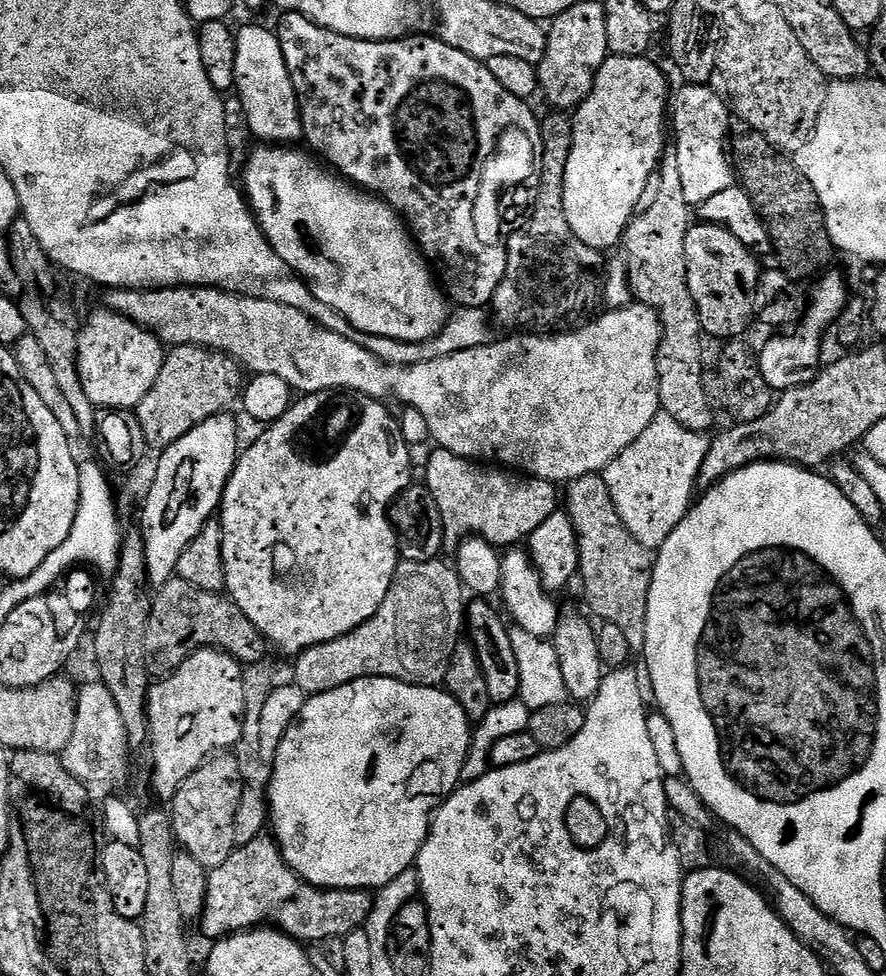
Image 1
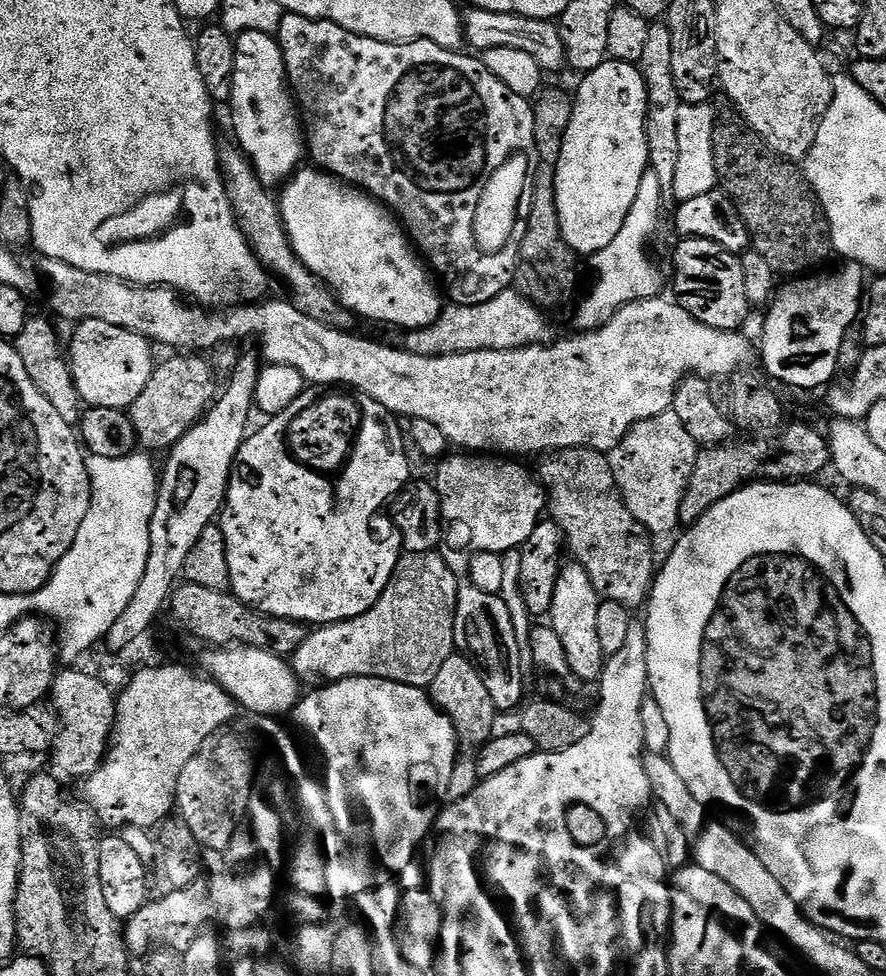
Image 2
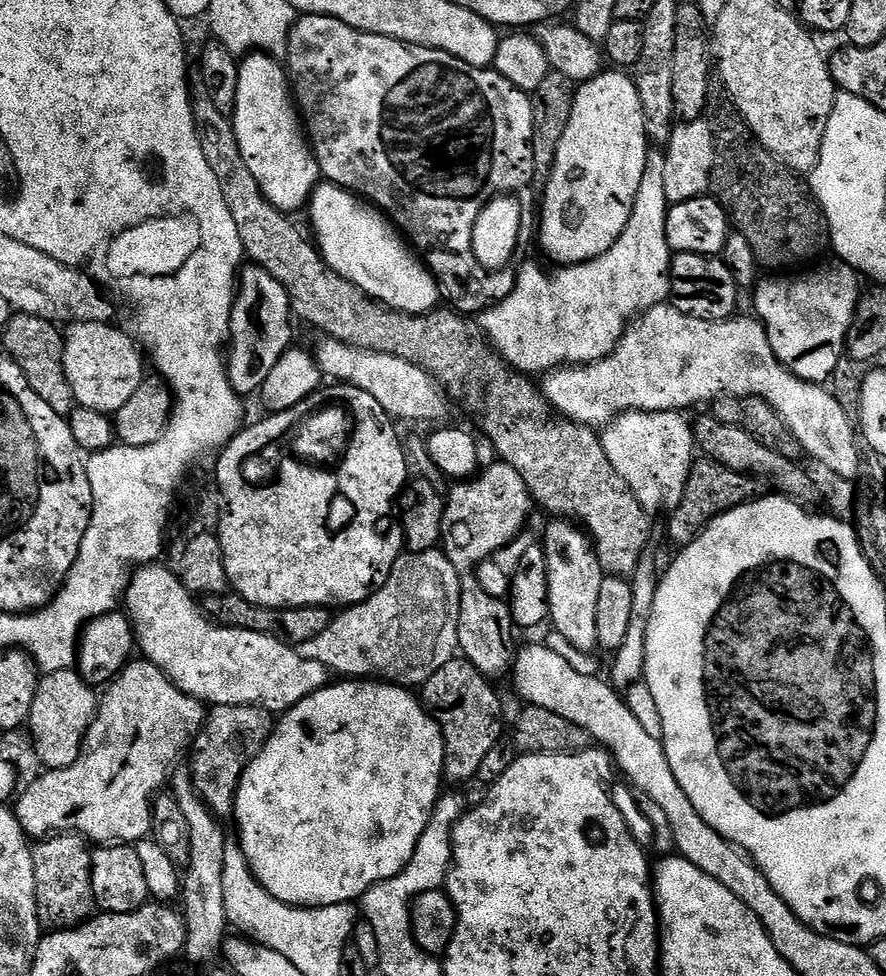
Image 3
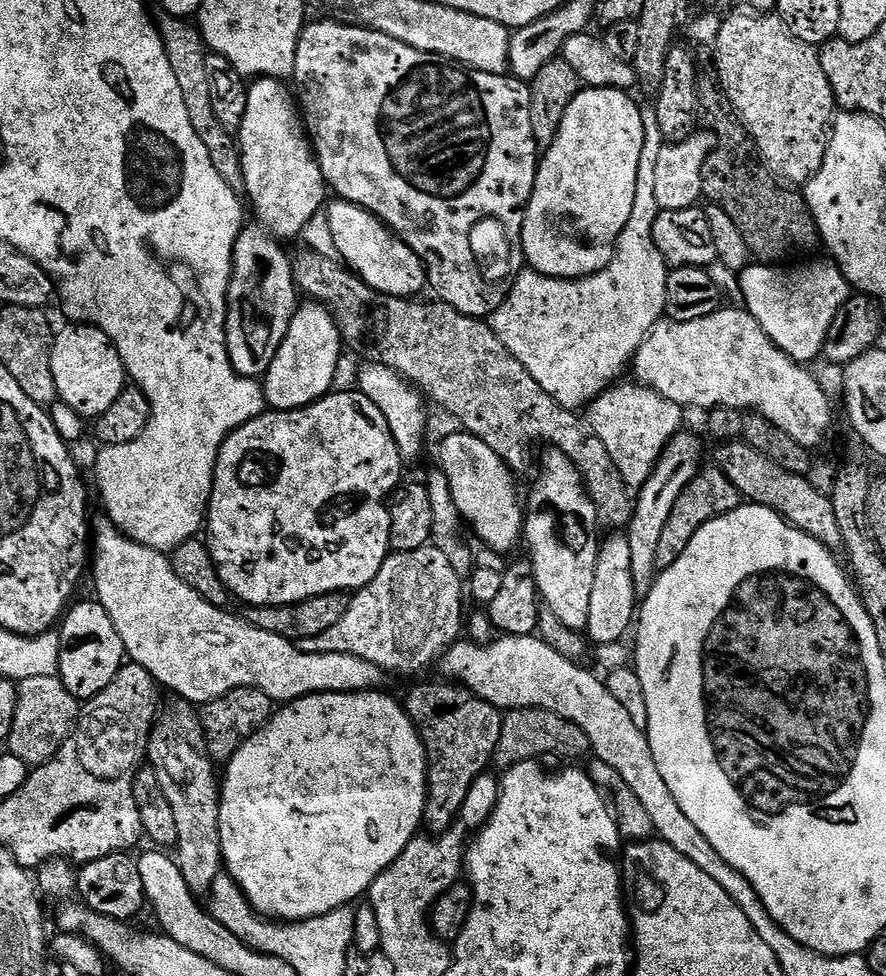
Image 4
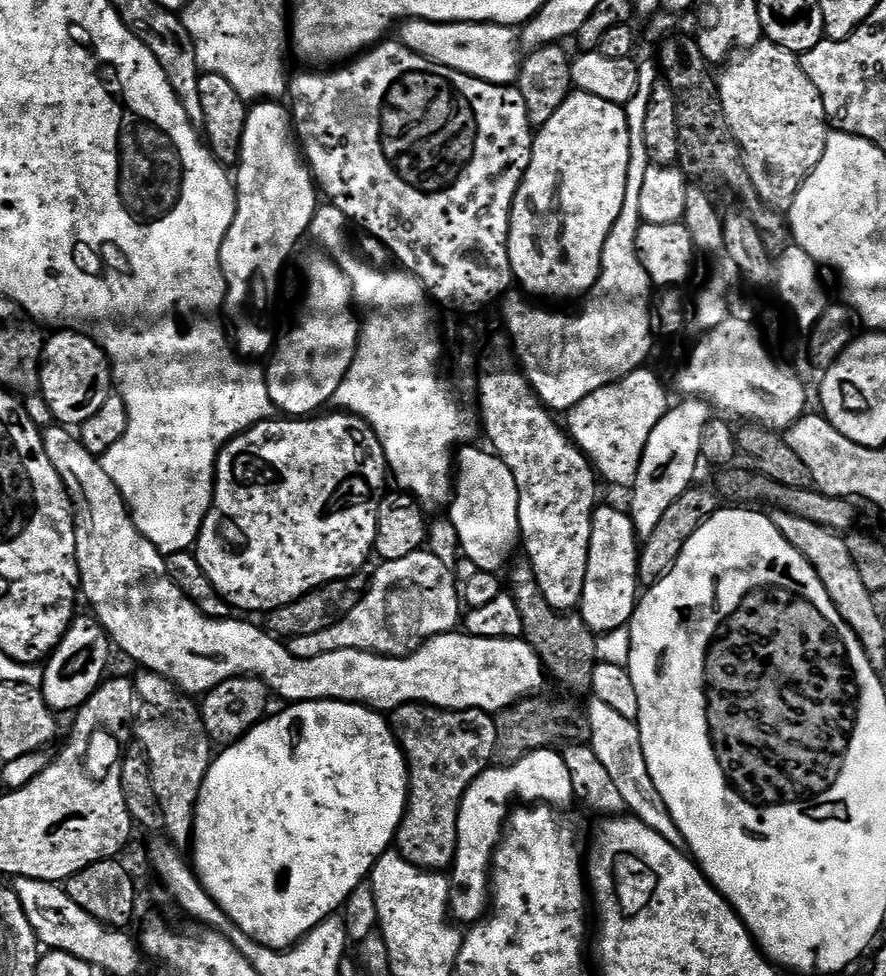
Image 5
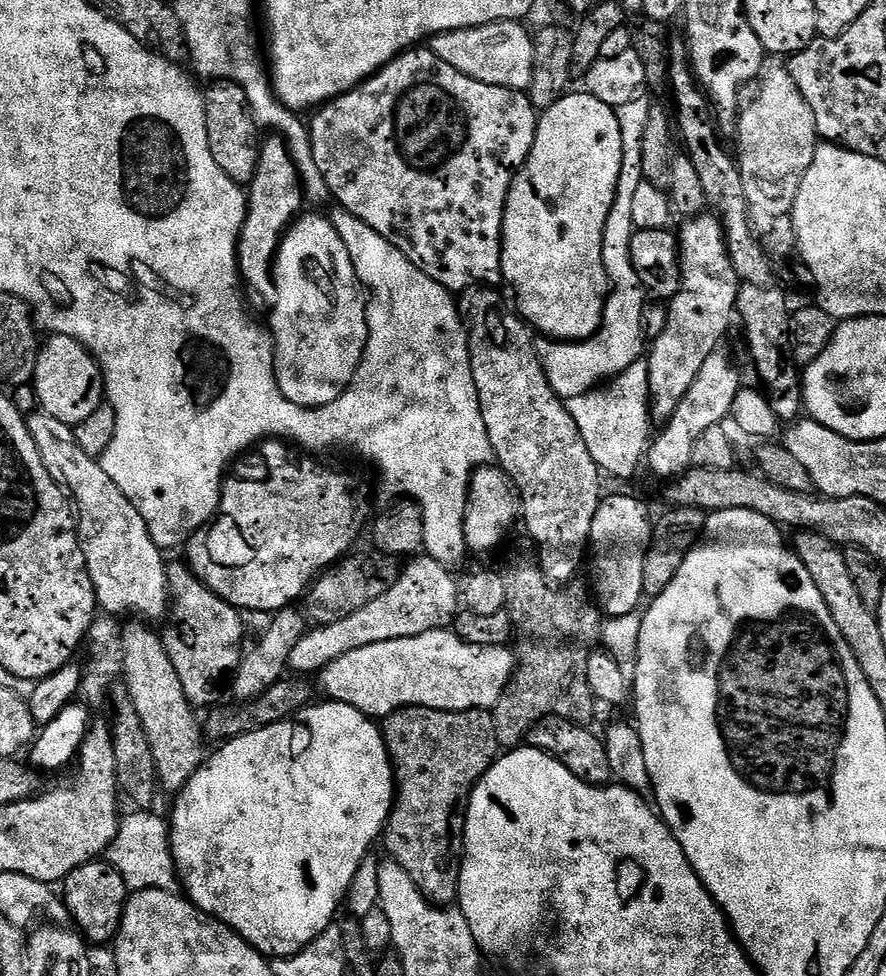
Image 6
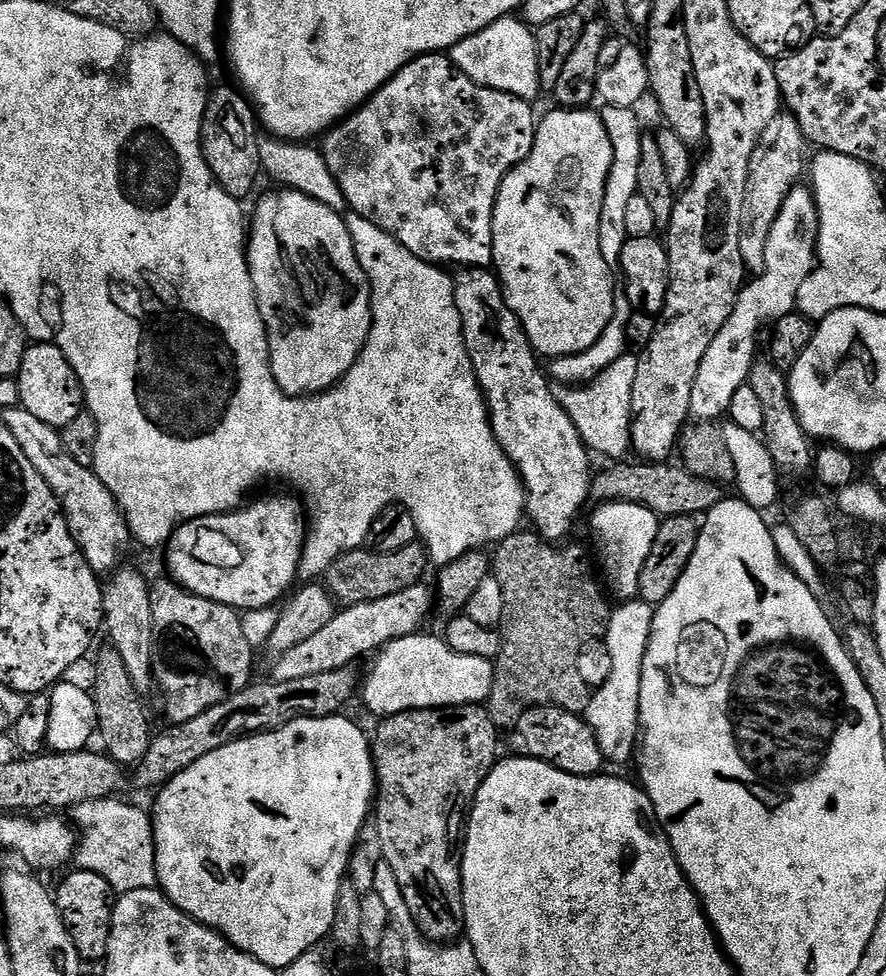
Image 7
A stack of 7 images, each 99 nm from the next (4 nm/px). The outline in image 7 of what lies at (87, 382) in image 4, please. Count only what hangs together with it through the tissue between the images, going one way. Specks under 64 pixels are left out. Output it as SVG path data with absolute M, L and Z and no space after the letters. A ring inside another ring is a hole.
M29 343L24 350L18 379L22 390L22 406L30 410L34 418L46 422L46 426L63 430L85 411L84 387L80 384L78 374L74 374L66 354L62 354L56 344Z

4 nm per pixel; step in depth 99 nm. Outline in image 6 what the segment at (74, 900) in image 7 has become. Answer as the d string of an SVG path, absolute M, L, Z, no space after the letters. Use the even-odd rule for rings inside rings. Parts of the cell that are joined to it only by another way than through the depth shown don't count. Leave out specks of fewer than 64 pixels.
M107 862L83 864L64 879L63 888L64 905L68 908L71 923L77 924L75 927L78 929L79 935L92 946L95 944L111 945L115 941L116 932L120 929L120 923L124 917L124 907L130 895L122 874Z

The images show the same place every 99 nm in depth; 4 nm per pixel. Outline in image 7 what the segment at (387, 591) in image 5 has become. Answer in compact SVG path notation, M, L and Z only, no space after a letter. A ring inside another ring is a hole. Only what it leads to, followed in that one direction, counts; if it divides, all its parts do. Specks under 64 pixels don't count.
M421 582L410 586L410 590L402 590L402 594L390 594L390 598L378 598L377 600L363 600L360 604L350 604L341 607L336 616L318 630L318 634L312 635L307 642L301 642L294 646L294 650L286 650L275 661L276 669L270 673L271 679L278 682L291 682L297 678L310 678L314 674L326 674L326 670L338 670L355 665L359 656L371 657L379 653L380 649L387 648L391 640L397 640L403 636L414 636L421 631L424 619L434 612L434 592L427 583Z

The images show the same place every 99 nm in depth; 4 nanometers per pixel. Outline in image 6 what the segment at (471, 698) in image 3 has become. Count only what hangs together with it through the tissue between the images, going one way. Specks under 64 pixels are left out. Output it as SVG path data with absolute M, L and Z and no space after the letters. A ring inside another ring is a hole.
M399 708L397 712L391 712L389 716L383 717L382 731L384 733L384 744L388 747L388 756L392 759L392 771L396 778L396 795L392 805L392 813L388 816L382 833L382 845L389 857L406 870L414 882L414 886L430 901L437 906L452 906L457 903L460 894L460 862L464 854L464 818L468 806L468 800L476 788L476 783L481 780L496 763L498 753L501 751L500 743L494 730L491 711L483 708L471 708L465 712L443 712L433 708Z

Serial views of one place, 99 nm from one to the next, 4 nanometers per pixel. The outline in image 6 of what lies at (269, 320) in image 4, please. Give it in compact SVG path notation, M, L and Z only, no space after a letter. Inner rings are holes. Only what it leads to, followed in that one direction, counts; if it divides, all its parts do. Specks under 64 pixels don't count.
M268 138L261 143L258 170L246 195L248 217L240 231L236 262L240 266L240 279L246 285L247 291L252 291L258 299L267 301L273 295L272 261L276 258L276 251L280 249L280 240L292 225L292 221L301 215L300 203L305 203L306 200L300 186L300 173L296 171L296 164L290 158L283 140Z

